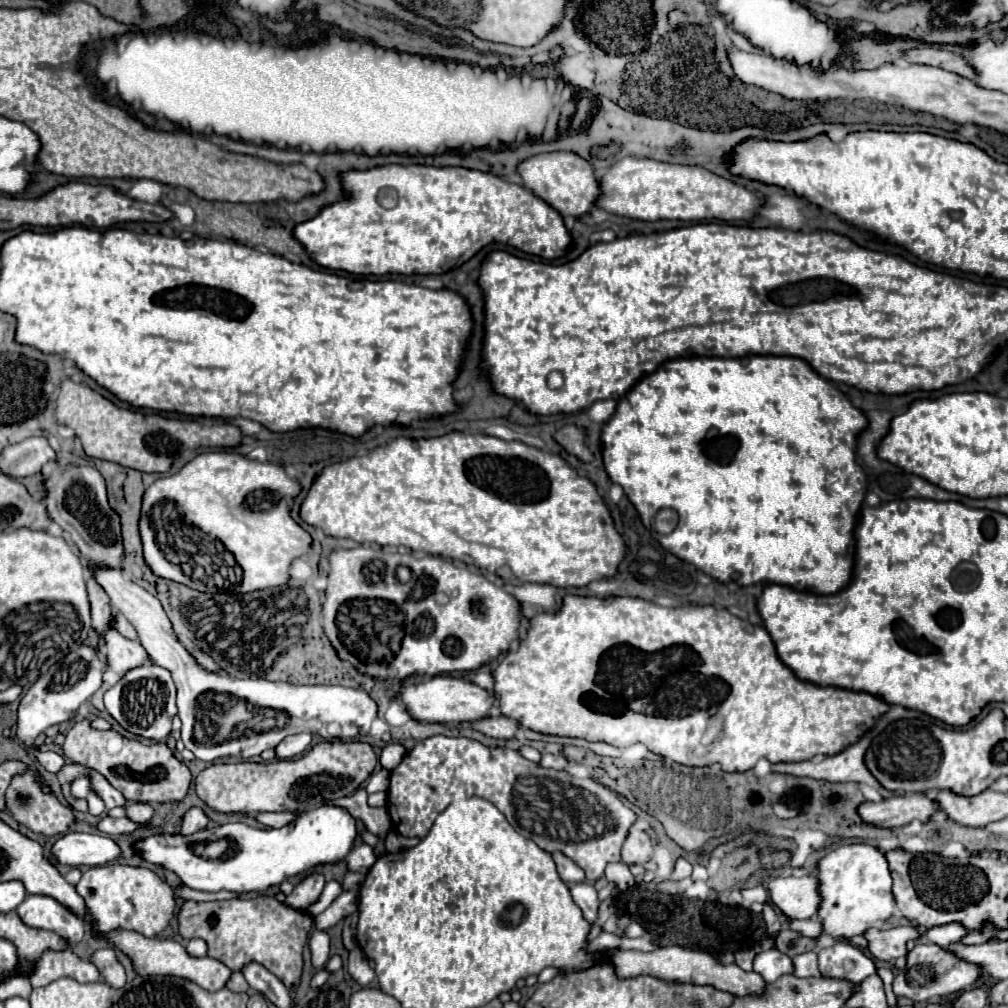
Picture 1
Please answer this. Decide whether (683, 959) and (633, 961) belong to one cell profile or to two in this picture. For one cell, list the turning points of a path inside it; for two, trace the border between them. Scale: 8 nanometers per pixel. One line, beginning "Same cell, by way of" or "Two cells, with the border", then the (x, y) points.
Same cell, by way of (673, 954)

